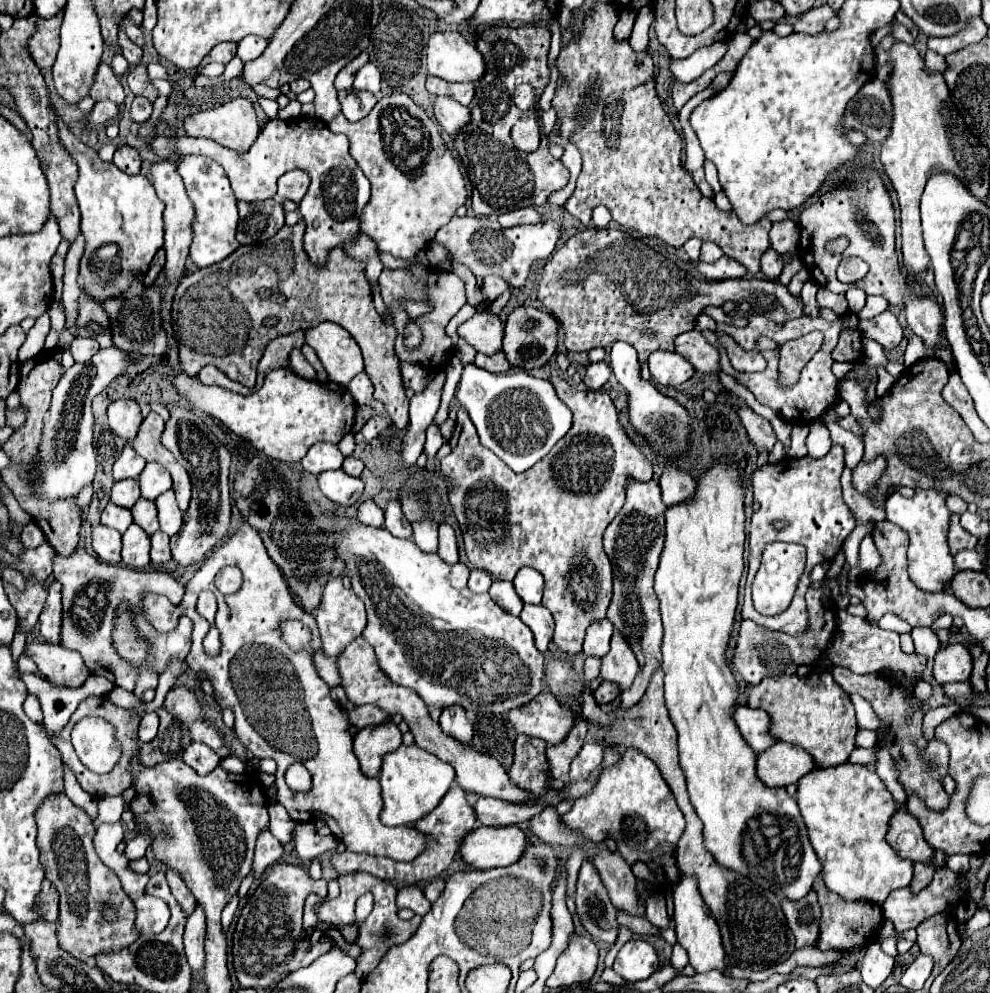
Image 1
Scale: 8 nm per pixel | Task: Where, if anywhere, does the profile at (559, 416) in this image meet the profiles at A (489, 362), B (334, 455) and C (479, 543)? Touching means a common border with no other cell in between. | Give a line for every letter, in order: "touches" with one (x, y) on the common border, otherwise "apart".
A: touches (490, 371)
B: apart
C: touches (541, 458)

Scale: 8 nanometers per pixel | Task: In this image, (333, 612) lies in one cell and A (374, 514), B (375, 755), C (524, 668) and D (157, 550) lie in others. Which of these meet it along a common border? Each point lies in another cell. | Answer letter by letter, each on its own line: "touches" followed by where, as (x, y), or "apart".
A: apart
B: apart
C: touches (364, 608)
D: apart

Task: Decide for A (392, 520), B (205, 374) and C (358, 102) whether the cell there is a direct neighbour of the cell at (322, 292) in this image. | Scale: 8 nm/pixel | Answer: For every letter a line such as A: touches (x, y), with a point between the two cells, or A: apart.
A: apart
B: touches (226, 375)
C: apart

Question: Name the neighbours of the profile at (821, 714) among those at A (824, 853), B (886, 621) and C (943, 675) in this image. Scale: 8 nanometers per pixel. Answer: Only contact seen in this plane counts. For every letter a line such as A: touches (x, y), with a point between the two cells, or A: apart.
A: touches (832, 766)
B: apart
C: apart

